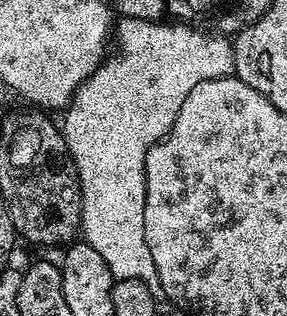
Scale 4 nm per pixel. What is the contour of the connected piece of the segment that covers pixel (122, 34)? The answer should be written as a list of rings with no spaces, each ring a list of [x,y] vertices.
[[[122,17],[116,25],[116,41],[118,37],[118,54],[107,56],[102,64],[88,80],[74,92],[74,97],[64,110],[66,118],[60,121],[62,137],[68,143],[68,151],[76,163],[76,171],[80,175],[80,191],[82,192],[82,227],[80,237],[85,244],[91,245],[93,249],[108,263],[115,281],[120,279],[140,279],[148,291],[152,291],[155,299],[162,297],[162,284],[160,275],[156,275],[156,263],[152,263],[152,251],[148,251],[148,239],[144,239],[144,199],[146,198],[146,156],[148,151],[157,141],[169,133],[172,123],[176,123],[176,115],[180,115],[180,106],[188,94],[193,91],[199,83],[217,77],[229,77],[234,71],[234,47],[229,36],[220,33],[211,33],[205,29],[197,28],[185,23],[167,23],[165,20],[145,21],[140,17]]]

